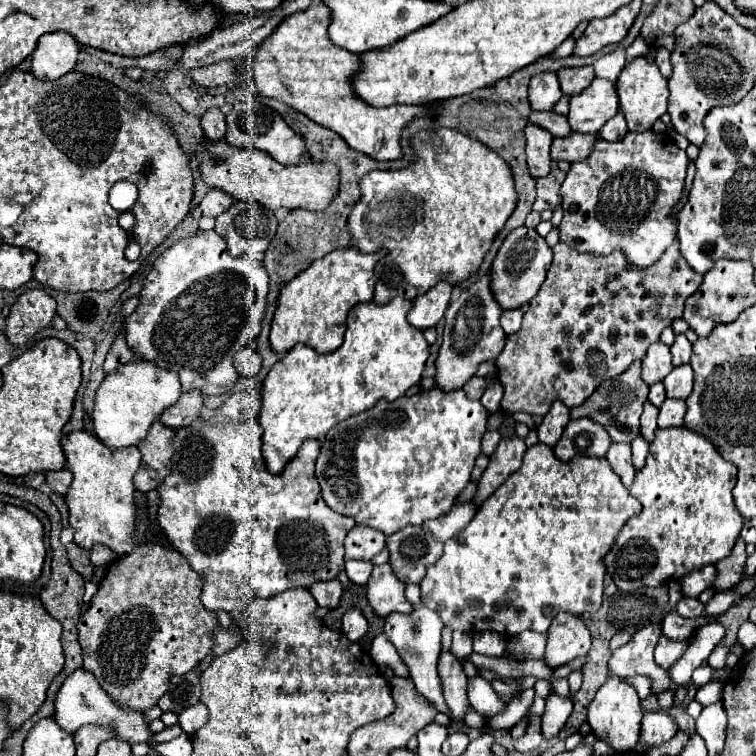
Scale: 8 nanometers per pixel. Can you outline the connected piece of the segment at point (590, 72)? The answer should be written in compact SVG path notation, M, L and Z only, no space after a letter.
M592 65L586 67L564 67L558 71L558 79L560 79L560 87L564 95L574 95L580 93L582 89L586 89L592 79L594 79L594 69Z

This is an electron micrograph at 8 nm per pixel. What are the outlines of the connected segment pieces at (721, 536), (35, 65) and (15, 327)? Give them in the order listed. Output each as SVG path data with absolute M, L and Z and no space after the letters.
M688 427L658 429L650 443L646 465L636 471L630 493L642 503L642 513L632 517L616 535L612 549L604 557L606 573L614 579L620 591L634 591L640 587L664 585L670 579L680 579L704 565L728 557L736 543L744 517L736 511L732 489L736 483L736 467L722 459L722 455L696 431Z
M64 31L46 33L38 39L32 53L32 73L42 81L54 81L74 69L78 61L78 43Z
M30 289L22 293L6 317L6 335L10 343L24 345L40 329L48 327L54 315L56 301L44 289Z

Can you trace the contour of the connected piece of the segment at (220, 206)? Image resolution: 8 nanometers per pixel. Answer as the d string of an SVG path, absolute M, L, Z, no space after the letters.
M210 189L206 193L206 197L200 201L200 211L202 215L212 215L212 217L218 217L220 213L224 213L230 205L232 205L232 197L228 199L226 193L218 191L218 189Z

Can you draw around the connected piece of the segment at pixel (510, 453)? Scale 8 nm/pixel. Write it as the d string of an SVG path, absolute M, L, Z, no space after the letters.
M518 435L502 437L498 449L490 455L490 465L486 467L486 473L478 481L478 491L474 495L476 503L480 505L488 495L492 495L508 475L512 475L522 465L522 457L526 451L526 443Z

